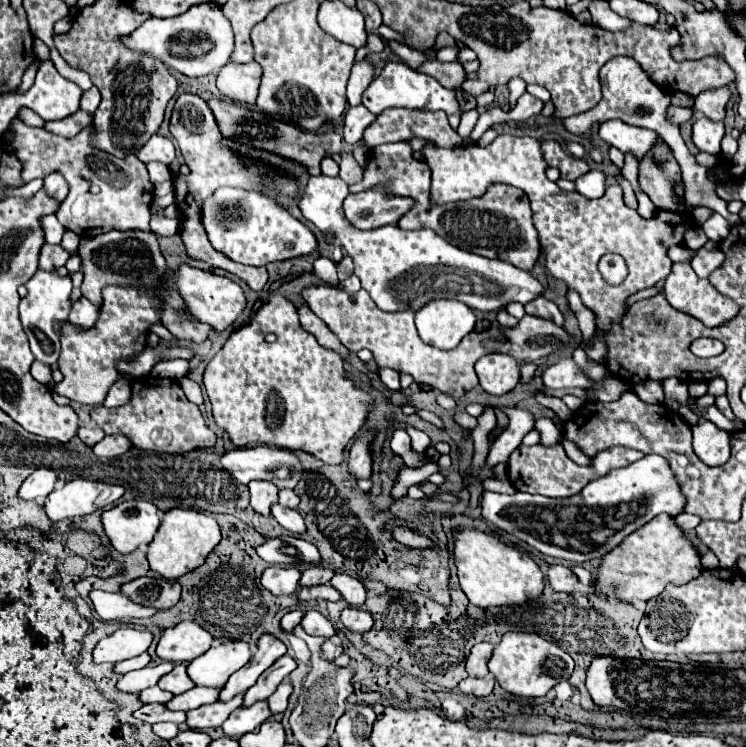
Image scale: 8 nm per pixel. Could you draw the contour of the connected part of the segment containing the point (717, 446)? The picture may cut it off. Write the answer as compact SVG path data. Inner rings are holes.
M703 421L693 427L693 449L705 465L719 467L729 459L729 433Z

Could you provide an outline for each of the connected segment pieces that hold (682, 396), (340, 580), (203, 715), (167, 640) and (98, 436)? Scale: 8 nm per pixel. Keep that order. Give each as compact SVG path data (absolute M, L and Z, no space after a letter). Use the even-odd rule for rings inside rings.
M669 377L669 379L663 379L663 391L665 391L665 397L675 397L677 401L687 401L689 397L689 391L687 391L687 385L675 377Z
M337 573L331 579L331 585L335 585L335 589L341 593L341 597L349 605L363 605L365 603L365 585L361 579L345 575L345 573Z
M243 693L235 695L231 701L215 701L211 705L197 707L195 711L187 713L187 725L193 729L221 727L223 721L229 717L229 713L235 711L239 705L243 705Z
M183 621L163 631L157 645L157 655L163 661L189 663L195 657L199 657L203 651L207 651L211 643L213 643L213 635L205 631L199 623Z
M79 427L79 439L85 443L85 445L89 445L89 447L93 447L93 445L97 445L103 437L105 437L105 433L103 433L103 429L99 429L99 427Z

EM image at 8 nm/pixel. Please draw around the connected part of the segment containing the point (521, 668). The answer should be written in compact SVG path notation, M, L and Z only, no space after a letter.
M505 633L501 643L495 647L489 661L489 671L499 681L499 685L521 697L543 697L553 689L563 677L569 679L573 673L573 659L559 645L545 641L535 633Z

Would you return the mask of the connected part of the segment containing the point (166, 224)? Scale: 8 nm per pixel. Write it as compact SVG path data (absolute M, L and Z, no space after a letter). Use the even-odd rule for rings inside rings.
M167 193L163 197L155 197L151 205L151 231L159 237L171 237L181 231L181 221L179 219L169 219L163 215L163 209L175 205L175 193Z

